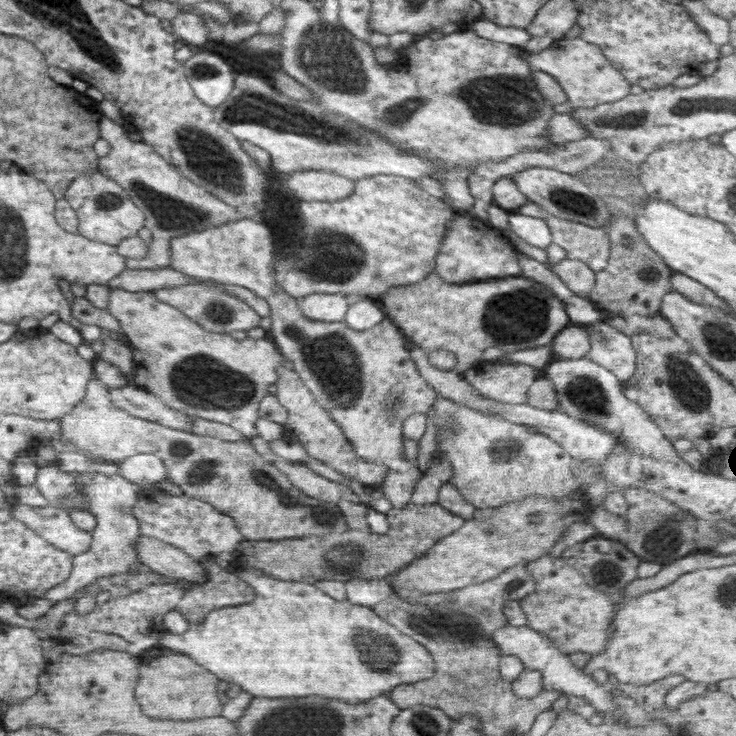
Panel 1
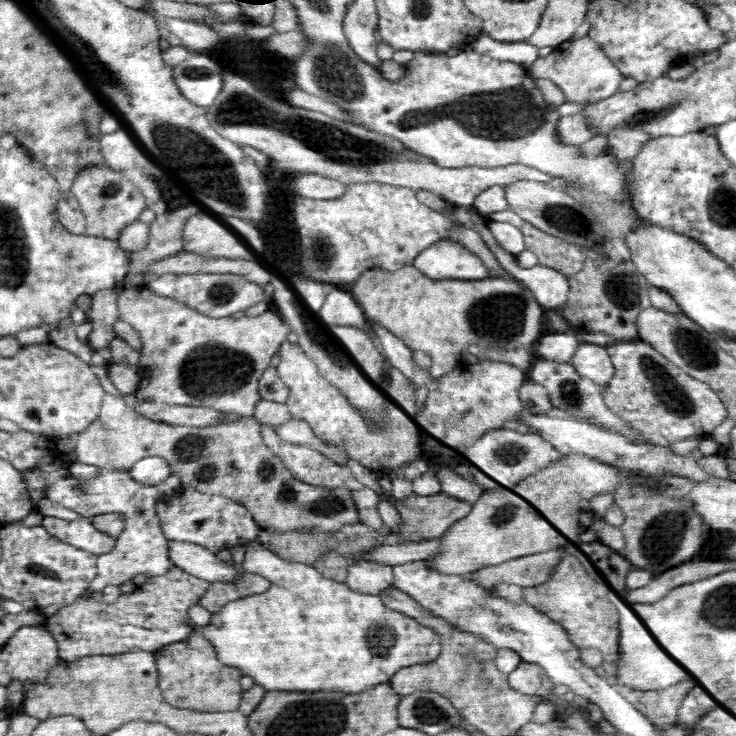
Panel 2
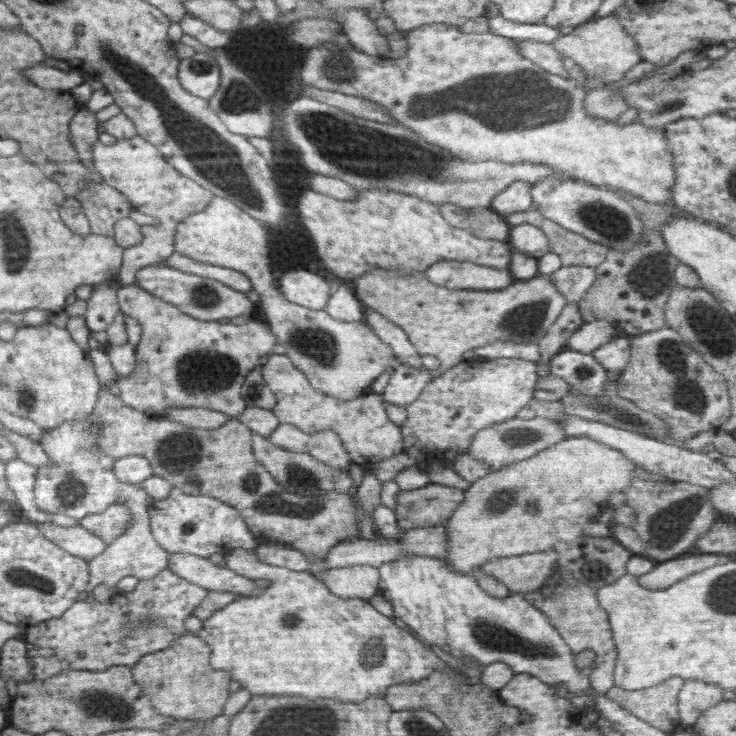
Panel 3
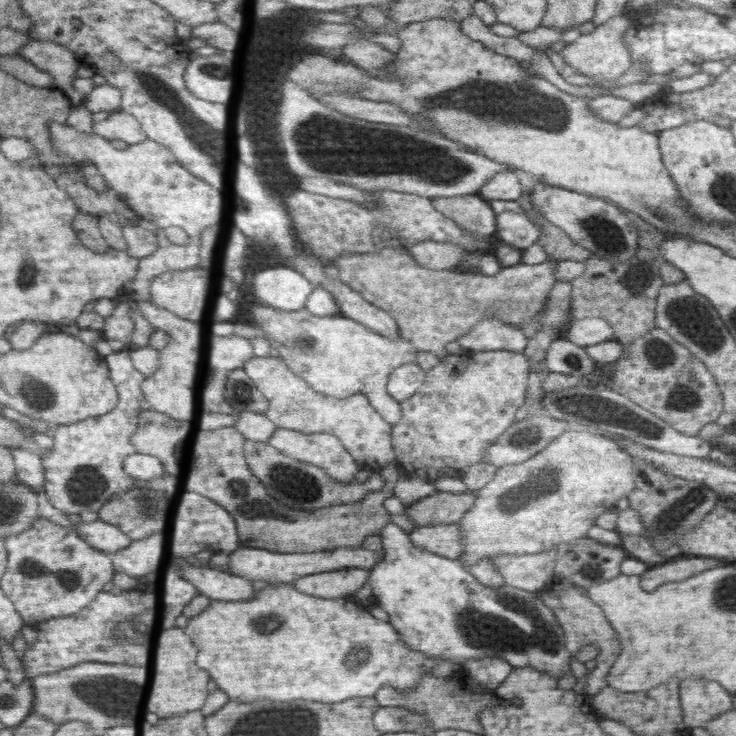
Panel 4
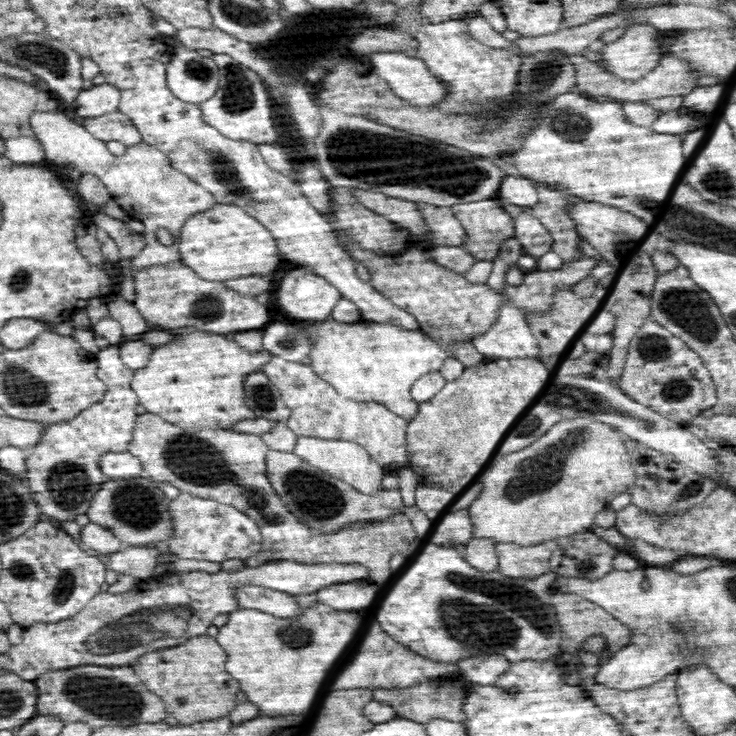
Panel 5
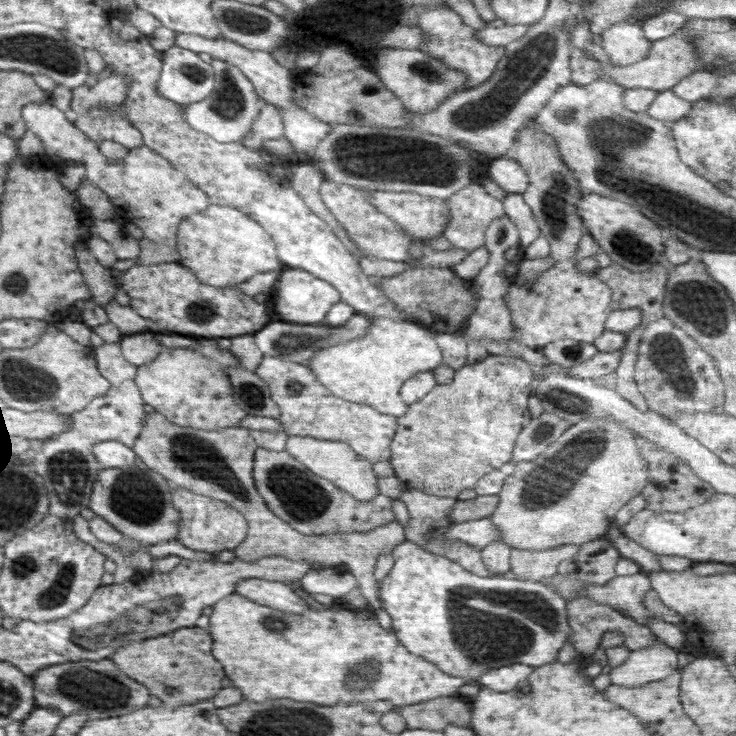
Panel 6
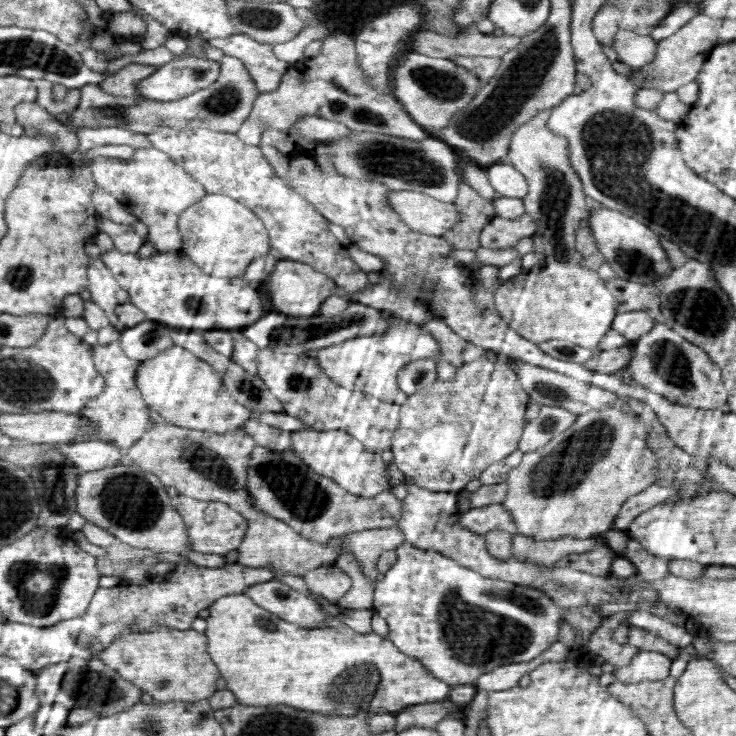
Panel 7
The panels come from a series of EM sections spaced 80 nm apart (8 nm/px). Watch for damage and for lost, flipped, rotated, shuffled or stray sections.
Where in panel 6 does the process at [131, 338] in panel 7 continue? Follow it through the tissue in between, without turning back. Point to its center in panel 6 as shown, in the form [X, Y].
[139, 349]

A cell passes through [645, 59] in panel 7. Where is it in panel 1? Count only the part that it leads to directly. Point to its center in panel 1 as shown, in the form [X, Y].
[587, 77]

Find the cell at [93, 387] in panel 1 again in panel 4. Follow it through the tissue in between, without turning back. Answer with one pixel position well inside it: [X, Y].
[205, 461]

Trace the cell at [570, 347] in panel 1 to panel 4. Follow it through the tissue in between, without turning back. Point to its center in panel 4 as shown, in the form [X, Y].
[588, 332]

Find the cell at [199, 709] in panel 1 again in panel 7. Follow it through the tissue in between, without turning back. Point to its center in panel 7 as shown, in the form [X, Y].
[170, 664]

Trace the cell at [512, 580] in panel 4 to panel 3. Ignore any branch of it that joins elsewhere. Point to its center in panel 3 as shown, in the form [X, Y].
[523, 574]

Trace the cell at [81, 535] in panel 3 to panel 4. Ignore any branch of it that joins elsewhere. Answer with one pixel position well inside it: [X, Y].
[108, 537]

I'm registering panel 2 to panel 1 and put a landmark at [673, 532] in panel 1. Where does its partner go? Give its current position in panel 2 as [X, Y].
[666, 539]

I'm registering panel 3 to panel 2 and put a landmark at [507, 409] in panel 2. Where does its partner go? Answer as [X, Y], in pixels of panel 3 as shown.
[514, 401]

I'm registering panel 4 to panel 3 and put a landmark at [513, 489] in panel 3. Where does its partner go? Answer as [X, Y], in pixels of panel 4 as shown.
[514, 495]

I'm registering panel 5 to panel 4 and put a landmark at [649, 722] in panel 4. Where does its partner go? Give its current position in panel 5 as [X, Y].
[649, 720]

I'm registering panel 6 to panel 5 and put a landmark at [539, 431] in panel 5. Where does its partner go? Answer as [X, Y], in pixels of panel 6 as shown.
[547, 443]

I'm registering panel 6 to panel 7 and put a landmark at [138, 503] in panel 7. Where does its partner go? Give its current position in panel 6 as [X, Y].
[145, 499]

